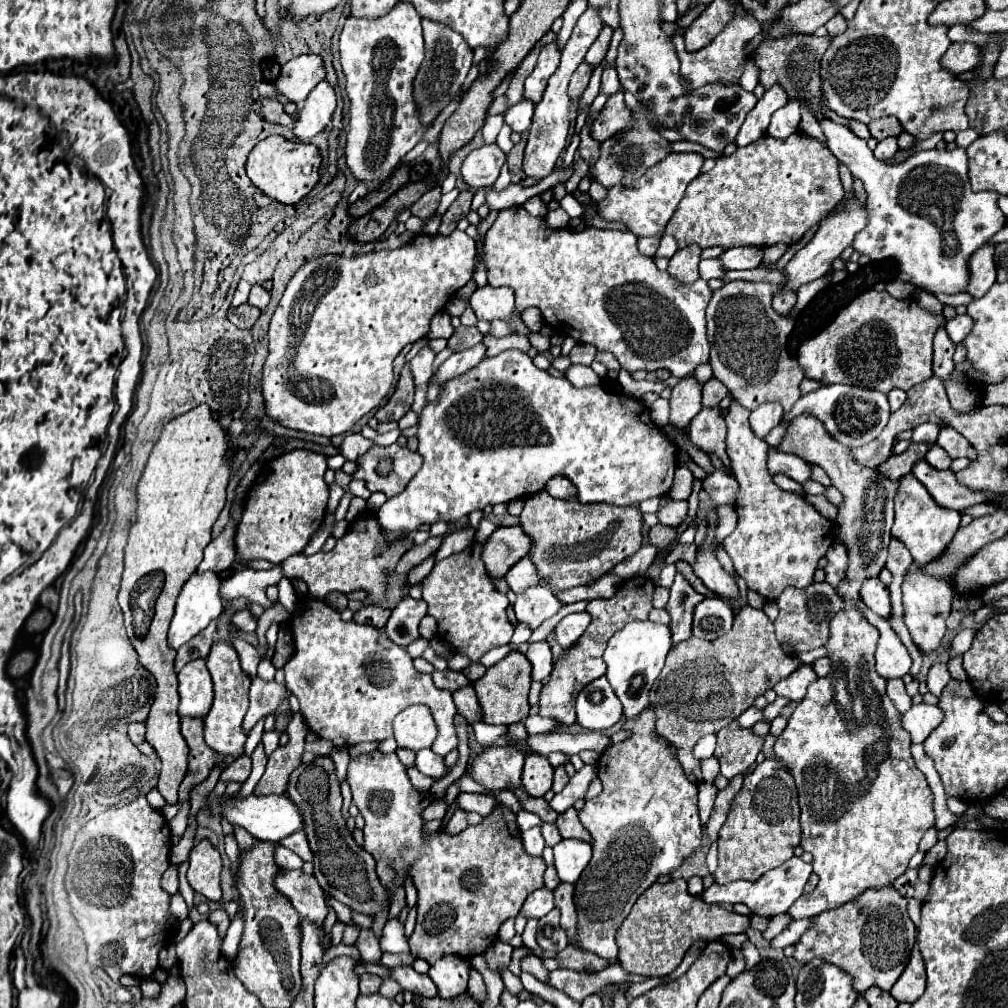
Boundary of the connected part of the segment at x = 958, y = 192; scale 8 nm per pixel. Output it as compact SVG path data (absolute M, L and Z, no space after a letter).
M829 118L819 120L819 126L827 138L829 150L837 156L841 164L845 164L853 178L859 178L867 192L867 226L855 234L853 248L859 254L869 256L871 260L895 260L897 270L907 274L911 284L919 290L925 290L929 294L959 294L967 292L969 284L969 272L967 272L967 260L969 256L979 250L983 244L987 244L1005 224L1007 216L1001 212L997 200L997 192L973 192L967 176L967 152L961 146L945 148L945 150L923 150L915 152L901 164L887 164L879 162L873 156L873 150L867 146L867 142L859 136L855 136L847 126L835 124Z

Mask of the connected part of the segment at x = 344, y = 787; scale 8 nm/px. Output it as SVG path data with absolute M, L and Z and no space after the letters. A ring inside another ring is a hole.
M344 780L341 785L341 793L343 797L343 807L342 807L342 814L344 816L344 819L347 821L350 817L349 814L349 806L352 802L352 794L350 790L350 786L347 784L347 781Z

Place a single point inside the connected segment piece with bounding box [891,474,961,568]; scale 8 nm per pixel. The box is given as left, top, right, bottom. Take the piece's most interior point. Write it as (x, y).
(921, 524)

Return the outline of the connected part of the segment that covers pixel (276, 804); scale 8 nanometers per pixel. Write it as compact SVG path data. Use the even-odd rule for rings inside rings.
M215 794L209 796L209 804L213 814L223 814L231 824L239 824L243 826L253 838L259 840L269 840L269 842L279 842L287 836L291 836L291 832L303 830L303 818L299 816L299 808L295 806L295 802L291 802L289 796L247 796L245 800L237 800L237 798L215 798Z

